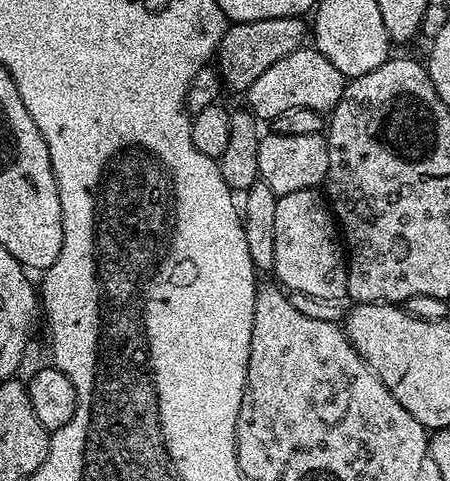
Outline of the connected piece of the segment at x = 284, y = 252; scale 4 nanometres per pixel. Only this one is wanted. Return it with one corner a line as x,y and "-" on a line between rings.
305,188
304,190
296,190
292,194
284,194
278,198
276,202
276,238
274,239
274,266
273,275
276,274
277,283
283,289
290,292
299,292
300,294
312,294
312,298
324,298
325,300
342,300
346,296
346,269
348,267
347,257
344,255
344,244
340,239
340,228
336,223
336,217
328,207
327,201
324,199
321,191
313,188

